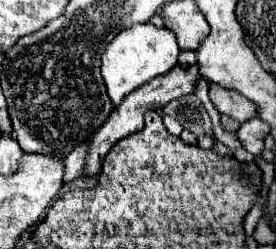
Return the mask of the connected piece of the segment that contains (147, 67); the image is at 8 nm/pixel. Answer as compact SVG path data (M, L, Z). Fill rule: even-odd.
M132 24L116 34L116 38L106 46L102 54L102 78L108 88L108 96L114 106L122 102L124 96L150 82L156 76L170 72L178 64L180 48L176 36L168 28L156 28L154 24Z

